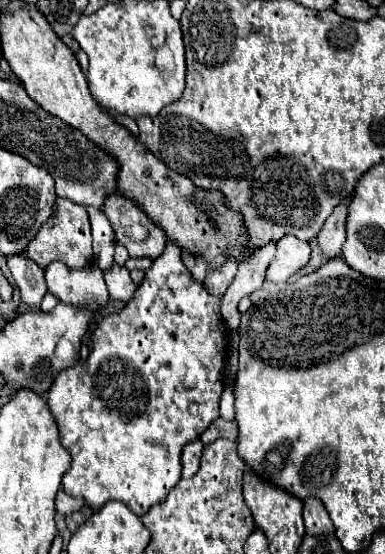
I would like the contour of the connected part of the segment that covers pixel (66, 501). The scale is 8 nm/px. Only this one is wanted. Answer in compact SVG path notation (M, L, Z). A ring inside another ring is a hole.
M63 489L57 491L55 507L57 507L59 513L69 515L69 513L73 513L73 511L79 511L83 505L85 505L85 499L83 499L83 497L71 497L71 495L67 495Z

